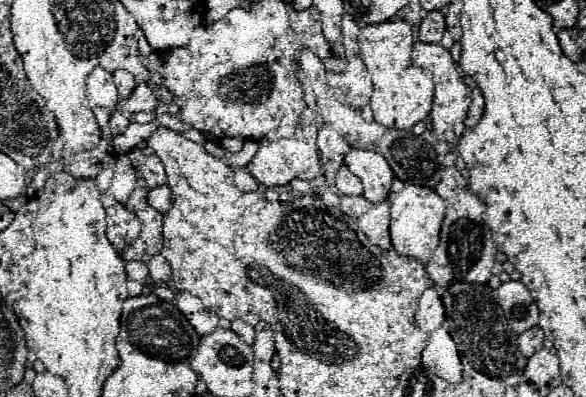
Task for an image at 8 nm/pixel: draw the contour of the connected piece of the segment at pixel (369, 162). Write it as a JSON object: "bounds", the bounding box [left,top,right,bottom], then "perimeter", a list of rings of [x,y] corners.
{"bounds":[343,146,391,202],"perimeter":[[[349,146],[343,154],[343,166],[347,166],[363,184],[363,196],[369,202],[381,202],[387,196],[391,182],[391,168],[387,160],[363,146]]]}

